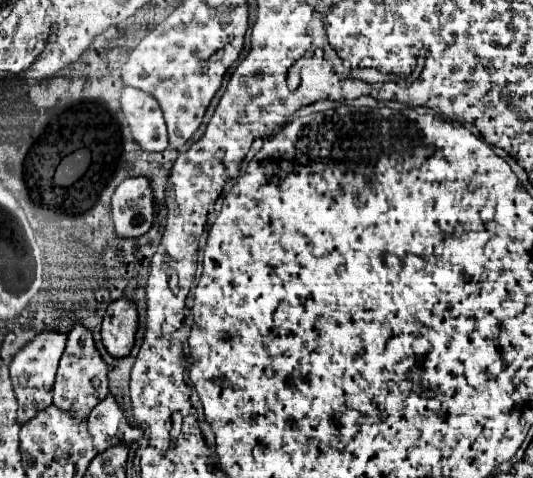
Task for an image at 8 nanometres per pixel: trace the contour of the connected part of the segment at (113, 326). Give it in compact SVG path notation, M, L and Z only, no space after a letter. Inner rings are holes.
M128 298L114 300L102 320L102 344L112 358L124 358L134 346L138 314Z

